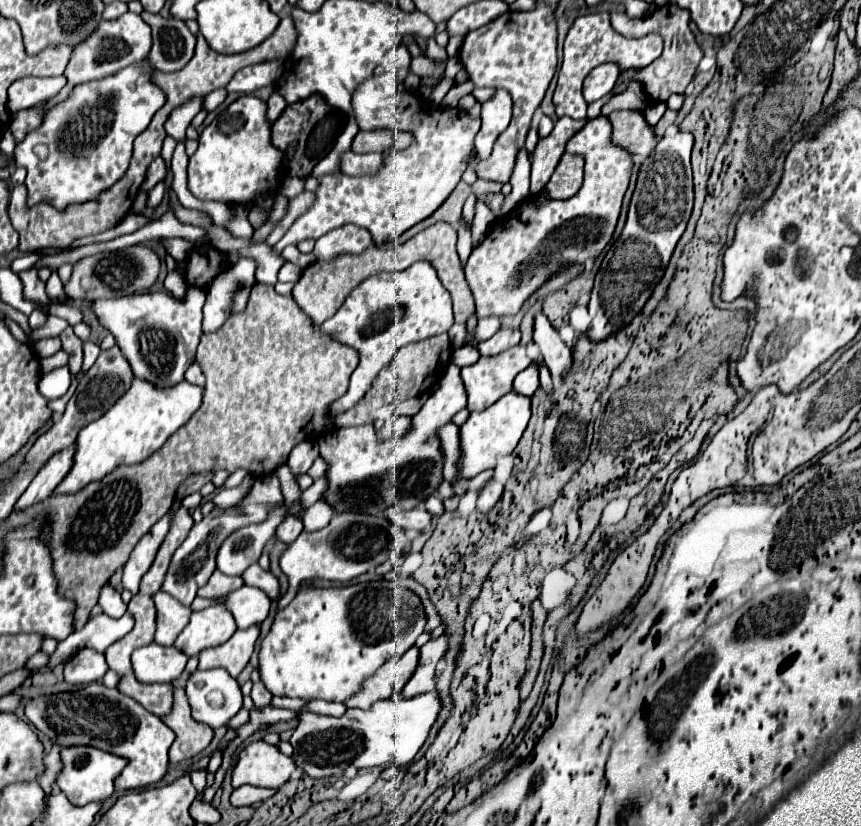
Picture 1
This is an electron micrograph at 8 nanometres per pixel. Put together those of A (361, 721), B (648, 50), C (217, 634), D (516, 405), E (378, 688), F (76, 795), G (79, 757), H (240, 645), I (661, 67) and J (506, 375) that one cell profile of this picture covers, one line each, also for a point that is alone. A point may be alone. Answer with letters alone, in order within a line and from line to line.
A
B
C
D
E
F G
H
I
J

